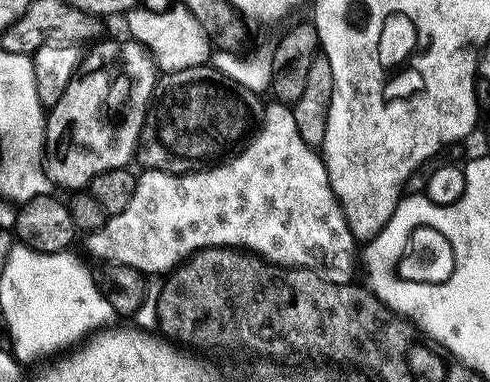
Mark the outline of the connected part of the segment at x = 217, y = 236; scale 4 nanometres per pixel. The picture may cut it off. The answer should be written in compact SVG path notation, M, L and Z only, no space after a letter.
M270 101L265 104L265 109L266 118L261 127L229 161L204 171L191 171L188 175L143 170L138 175L136 193L132 193L132 201L128 201L127 207L109 216L99 231L85 236L87 249L96 258L107 259L107 264L133 267L147 276L161 276L205 247L236 247L284 267L315 271L333 283L351 282L355 278L354 263L356 267L360 259L360 247L338 198L334 196L321 154L300 137L296 117L287 104Z

